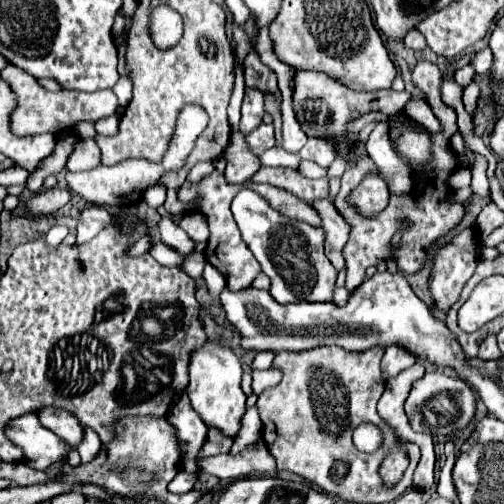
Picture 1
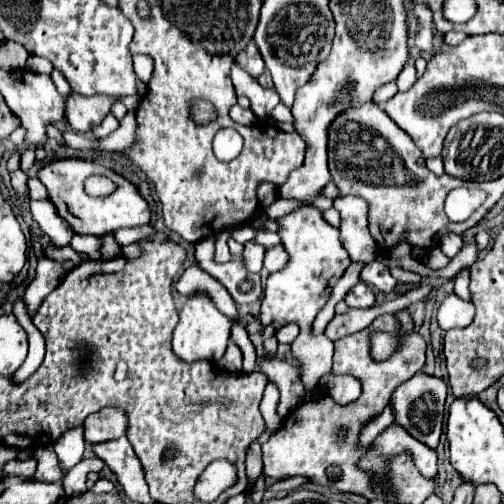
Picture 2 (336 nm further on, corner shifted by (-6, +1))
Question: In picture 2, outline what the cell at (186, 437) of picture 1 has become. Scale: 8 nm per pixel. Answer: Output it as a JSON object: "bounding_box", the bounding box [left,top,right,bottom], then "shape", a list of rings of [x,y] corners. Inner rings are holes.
{"bounding_box":[63,457,103,495],"shape":[[[91,457],[91,459],[81,459],[63,479],[63,487],[65,487],[65,493],[67,495],[79,495],[85,491],[85,477],[89,471],[101,471],[103,469],[103,461],[99,461],[97,457]]]}

